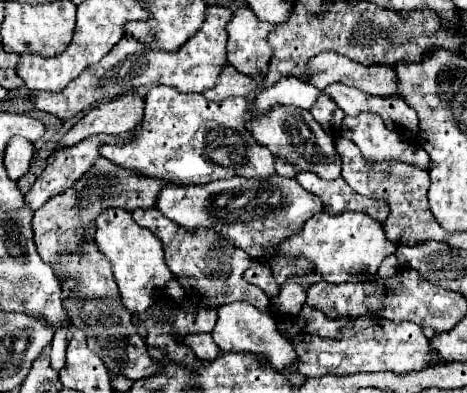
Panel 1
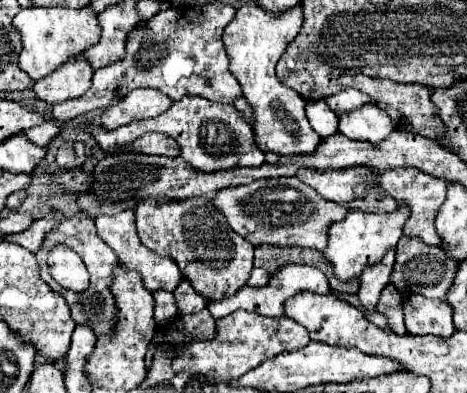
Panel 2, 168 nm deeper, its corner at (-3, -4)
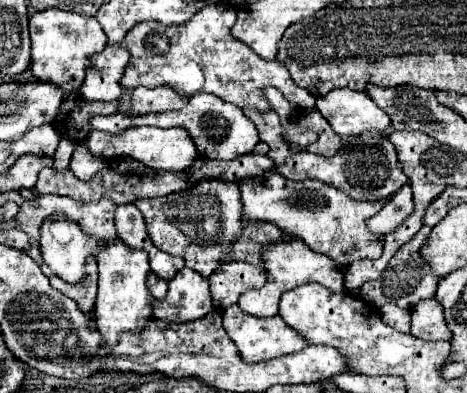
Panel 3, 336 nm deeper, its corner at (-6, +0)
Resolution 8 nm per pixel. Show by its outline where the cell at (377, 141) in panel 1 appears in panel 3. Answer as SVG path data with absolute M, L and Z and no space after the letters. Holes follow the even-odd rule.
M349 88L331 90L327 96L319 96L315 108L341 138L355 136L363 130L383 132L391 126L389 116L365 92Z

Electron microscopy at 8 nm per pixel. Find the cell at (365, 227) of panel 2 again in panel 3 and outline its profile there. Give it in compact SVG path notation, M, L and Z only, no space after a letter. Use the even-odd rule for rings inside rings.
M403 186L391 202L387 202L383 206L383 210L373 216L371 220L367 220L367 226L373 234L377 236L387 236L389 232L393 232L399 224L405 222L405 218L413 212L413 192L409 186Z

